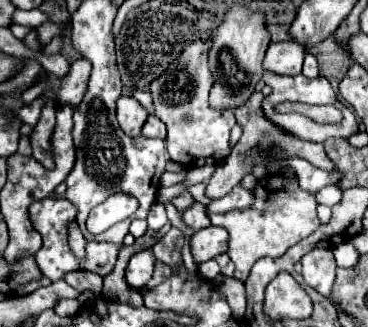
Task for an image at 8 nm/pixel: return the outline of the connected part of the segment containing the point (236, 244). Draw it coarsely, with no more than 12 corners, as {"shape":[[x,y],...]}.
{"shape":[[279,175],[245,211],[209,215],[229,231],[234,277],[319,227],[313,193]]}

